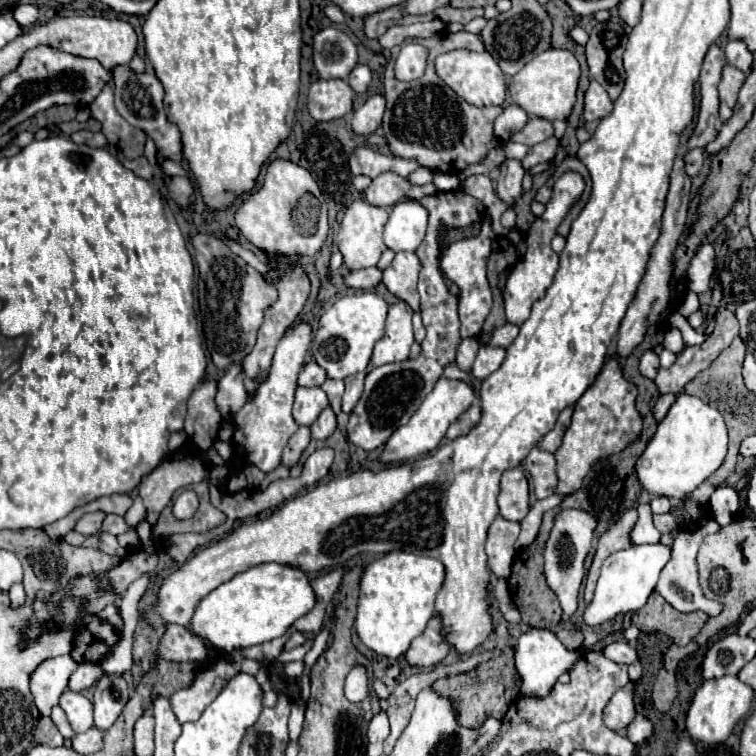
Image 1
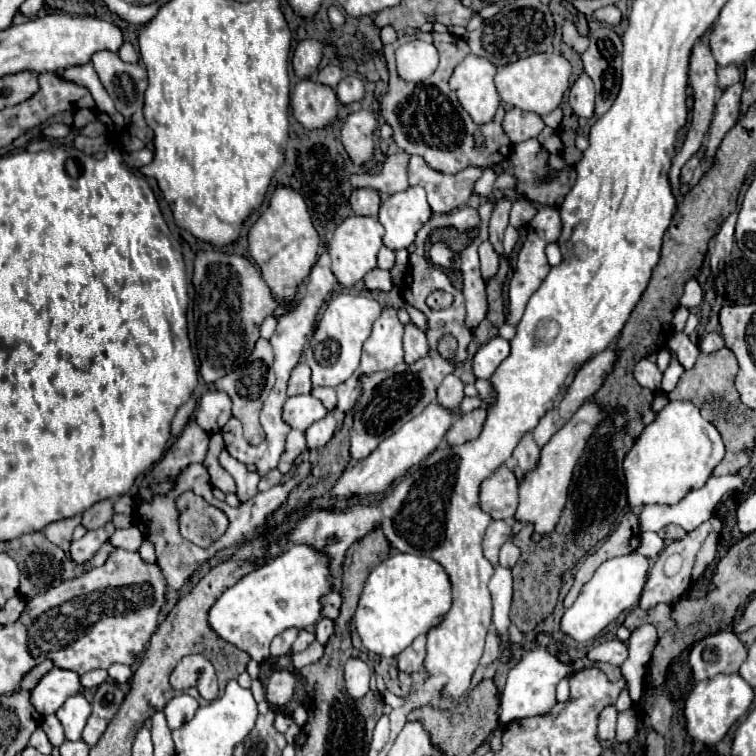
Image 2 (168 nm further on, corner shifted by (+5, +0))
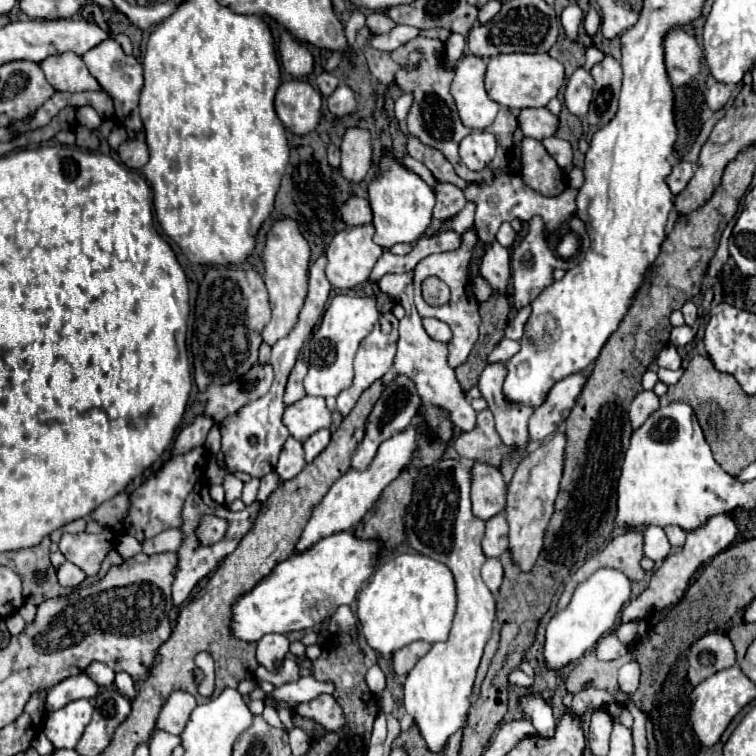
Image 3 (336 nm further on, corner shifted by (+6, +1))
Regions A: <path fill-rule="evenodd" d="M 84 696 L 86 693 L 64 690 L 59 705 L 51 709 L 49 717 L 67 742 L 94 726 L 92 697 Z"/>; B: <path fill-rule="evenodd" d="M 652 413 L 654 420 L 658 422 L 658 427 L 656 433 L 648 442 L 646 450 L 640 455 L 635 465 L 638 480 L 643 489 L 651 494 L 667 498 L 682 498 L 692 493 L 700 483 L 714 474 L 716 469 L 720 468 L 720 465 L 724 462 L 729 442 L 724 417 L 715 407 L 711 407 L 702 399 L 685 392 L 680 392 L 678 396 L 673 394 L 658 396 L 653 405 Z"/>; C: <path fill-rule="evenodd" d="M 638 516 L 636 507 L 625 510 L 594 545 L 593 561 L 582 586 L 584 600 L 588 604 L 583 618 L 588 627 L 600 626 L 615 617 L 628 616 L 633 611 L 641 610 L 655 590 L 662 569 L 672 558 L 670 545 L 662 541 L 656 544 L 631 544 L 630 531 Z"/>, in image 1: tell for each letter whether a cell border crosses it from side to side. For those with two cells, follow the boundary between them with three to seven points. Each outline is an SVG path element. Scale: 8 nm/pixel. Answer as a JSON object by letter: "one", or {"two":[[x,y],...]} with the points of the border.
{"A":{"two":[[58,706],[66,715],[67,721],[75,733]]},"B":{"two":[[677,396],[668,410],[658,423]]},"C":{"two":[[631,545],[615,551],[601,564],[593,597],[589,604]]}}

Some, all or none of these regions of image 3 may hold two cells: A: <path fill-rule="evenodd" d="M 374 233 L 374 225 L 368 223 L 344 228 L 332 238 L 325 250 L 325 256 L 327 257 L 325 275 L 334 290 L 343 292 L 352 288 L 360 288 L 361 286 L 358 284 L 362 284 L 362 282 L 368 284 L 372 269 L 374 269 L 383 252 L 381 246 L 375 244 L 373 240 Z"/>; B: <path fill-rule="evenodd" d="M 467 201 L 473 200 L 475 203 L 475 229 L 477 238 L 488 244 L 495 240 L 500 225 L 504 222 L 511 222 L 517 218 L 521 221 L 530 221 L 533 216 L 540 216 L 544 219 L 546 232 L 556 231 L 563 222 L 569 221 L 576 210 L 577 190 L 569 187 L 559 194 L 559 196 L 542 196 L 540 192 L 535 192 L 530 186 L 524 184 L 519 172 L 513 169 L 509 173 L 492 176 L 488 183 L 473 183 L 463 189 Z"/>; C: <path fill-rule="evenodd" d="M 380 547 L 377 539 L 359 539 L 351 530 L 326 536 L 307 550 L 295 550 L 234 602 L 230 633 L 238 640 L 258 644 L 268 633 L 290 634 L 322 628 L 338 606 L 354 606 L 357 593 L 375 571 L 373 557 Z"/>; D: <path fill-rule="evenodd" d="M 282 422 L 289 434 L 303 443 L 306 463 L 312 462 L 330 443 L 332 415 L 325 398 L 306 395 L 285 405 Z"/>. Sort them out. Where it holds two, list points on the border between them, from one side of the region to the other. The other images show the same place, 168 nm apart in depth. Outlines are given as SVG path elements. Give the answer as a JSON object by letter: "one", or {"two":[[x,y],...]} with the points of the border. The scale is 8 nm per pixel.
{"A":"one","B":"one","C":"one","D":{"two":[[328,429],[318,429],[302,442]]}}

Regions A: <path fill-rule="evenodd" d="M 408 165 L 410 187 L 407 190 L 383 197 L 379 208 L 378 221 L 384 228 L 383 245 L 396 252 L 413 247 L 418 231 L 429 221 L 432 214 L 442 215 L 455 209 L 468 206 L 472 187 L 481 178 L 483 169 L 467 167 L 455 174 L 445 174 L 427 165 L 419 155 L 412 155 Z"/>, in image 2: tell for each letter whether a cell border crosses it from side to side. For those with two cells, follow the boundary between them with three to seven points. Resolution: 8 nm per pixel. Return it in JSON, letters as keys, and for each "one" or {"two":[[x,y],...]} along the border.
{"A":{"two":[[410,186],[419,185],[424,190],[432,213]]}}

